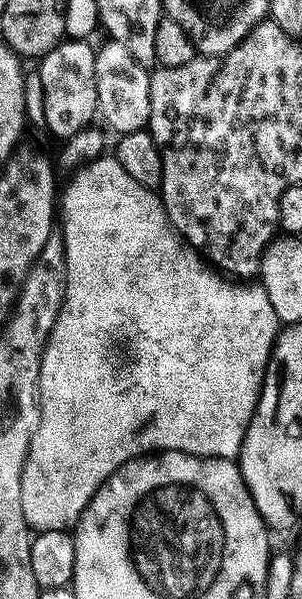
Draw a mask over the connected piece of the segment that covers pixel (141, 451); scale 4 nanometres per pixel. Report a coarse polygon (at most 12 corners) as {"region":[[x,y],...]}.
{"region":[[115,155],[67,286],[21,507],[70,530],[152,451],[235,459],[281,328]]}

